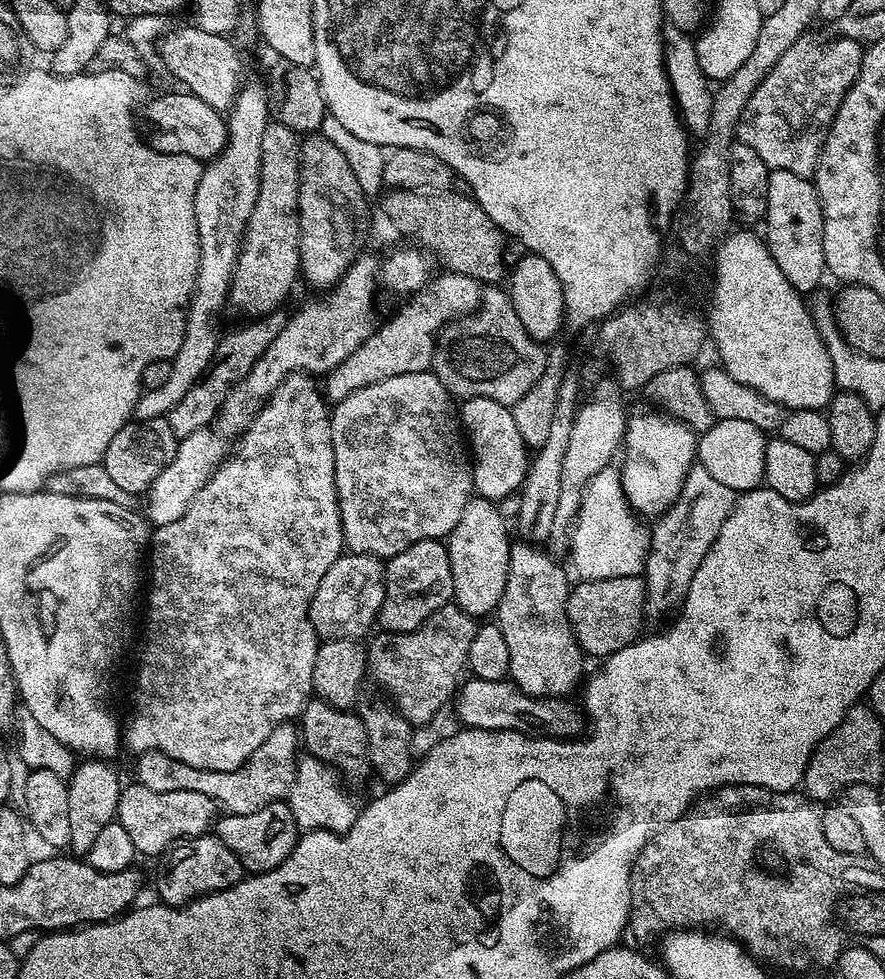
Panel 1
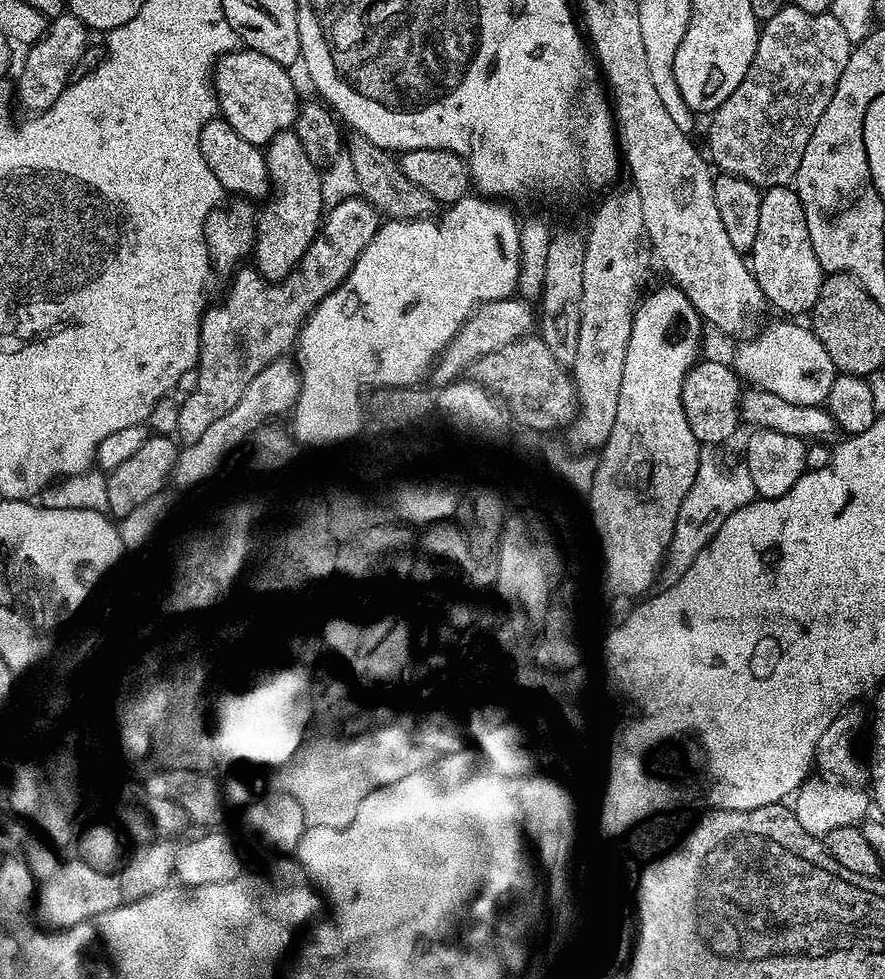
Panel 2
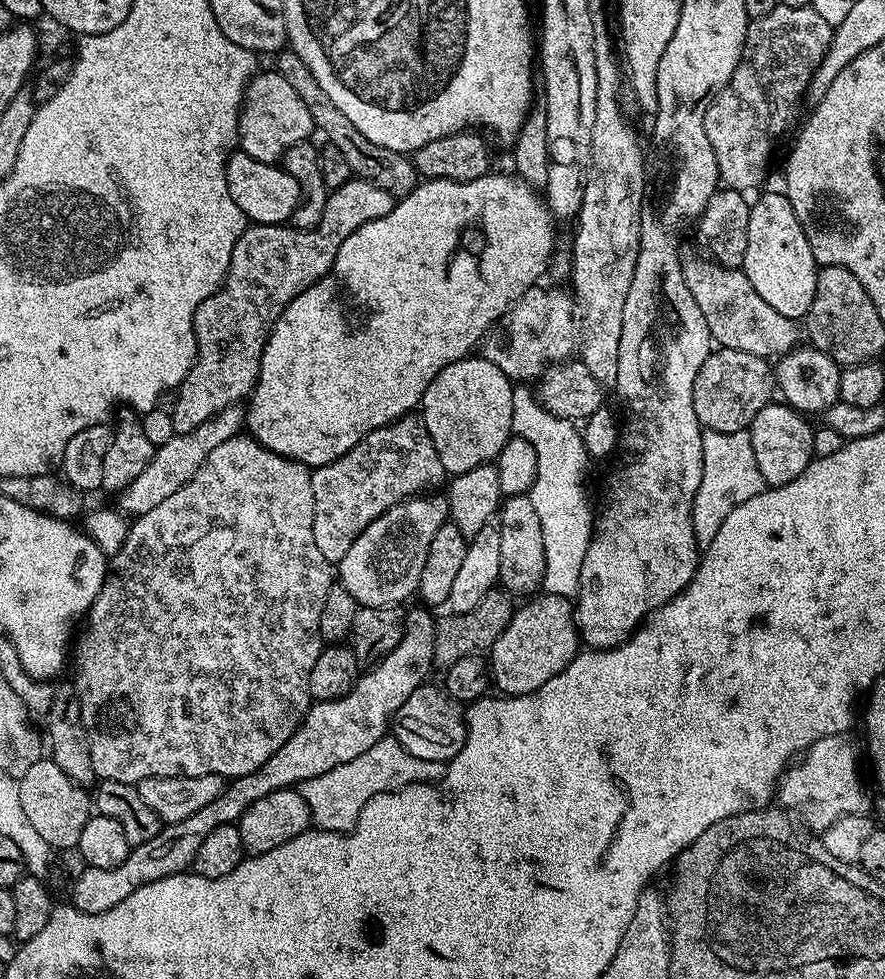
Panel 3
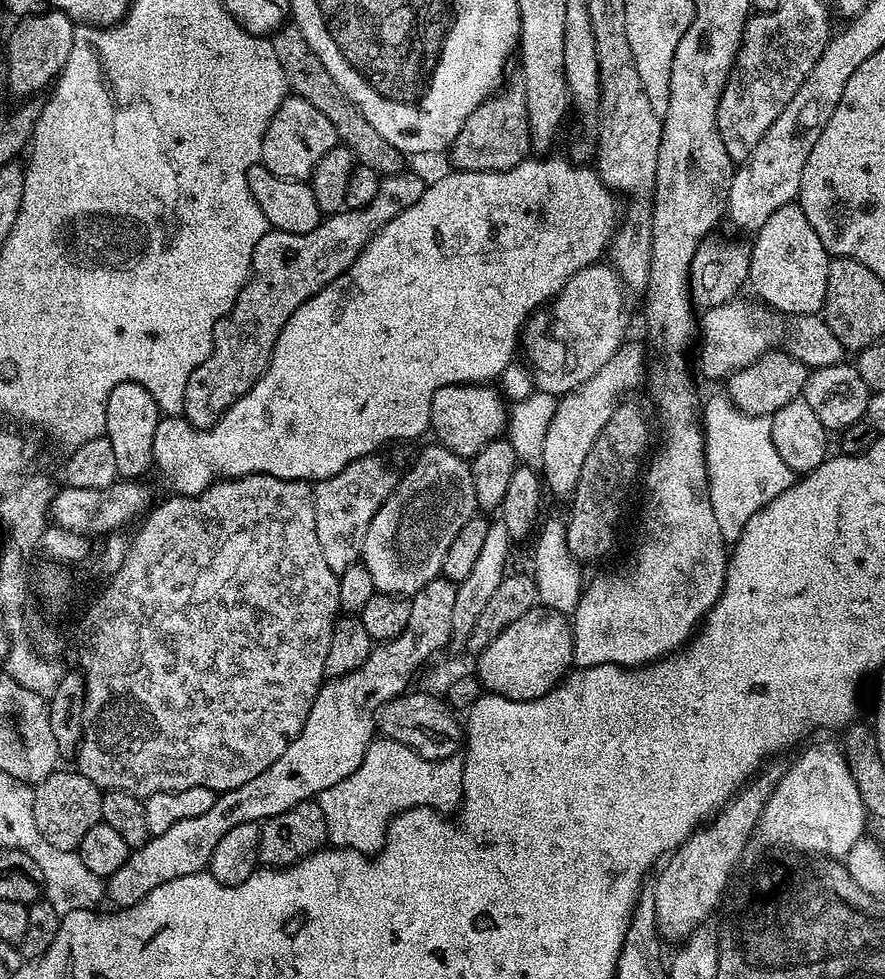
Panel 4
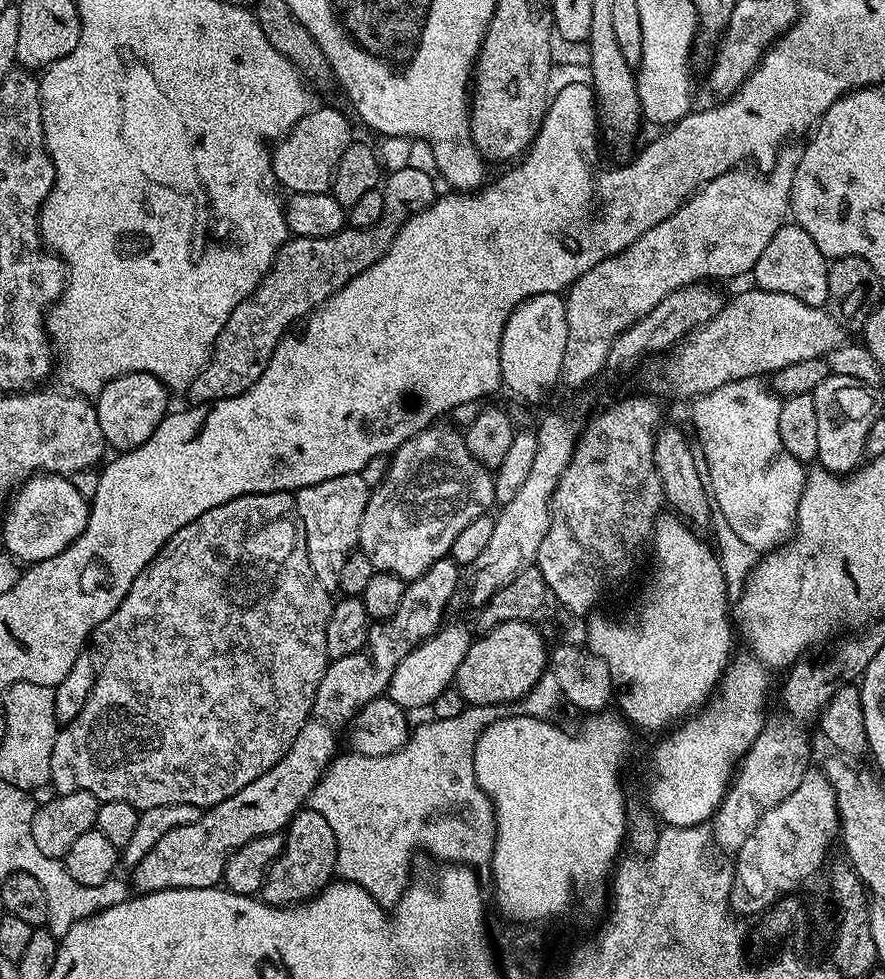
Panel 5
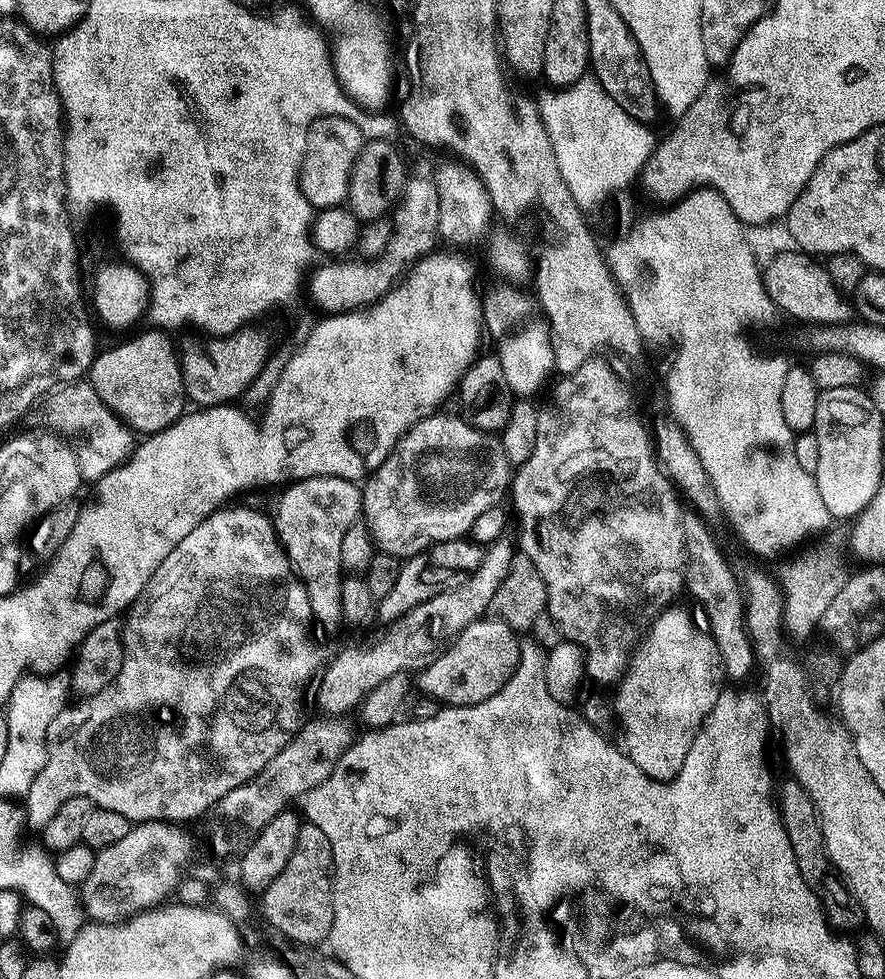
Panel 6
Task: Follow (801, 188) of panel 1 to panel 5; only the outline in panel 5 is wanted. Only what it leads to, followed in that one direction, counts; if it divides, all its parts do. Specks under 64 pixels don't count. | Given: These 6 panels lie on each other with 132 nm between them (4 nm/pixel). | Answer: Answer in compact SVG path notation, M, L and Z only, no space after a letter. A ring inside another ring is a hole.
M786 222L770 238L766 250L762 250L762 258L758 258L750 276L755 287L767 292L790 294L790 298L798 298L815 308L824 308L828 302L828 265L829 261L814 246L814 238L806 234L795 222Z

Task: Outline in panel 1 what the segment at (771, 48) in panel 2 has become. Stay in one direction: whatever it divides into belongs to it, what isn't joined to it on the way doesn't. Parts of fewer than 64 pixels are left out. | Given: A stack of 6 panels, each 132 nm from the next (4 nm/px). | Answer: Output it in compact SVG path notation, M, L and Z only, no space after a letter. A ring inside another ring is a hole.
M812 35L800 36L778 58L774 70L746 102L736 131L737 141L750 146L769 170L790 170L790 174L809 178L815 177L830 126L858 78L864 57L864 48L856 40L819 40Z

